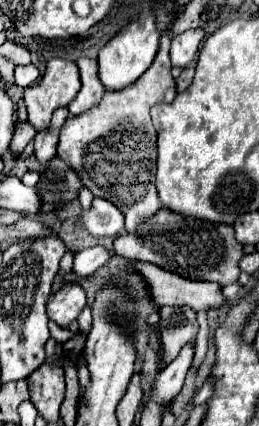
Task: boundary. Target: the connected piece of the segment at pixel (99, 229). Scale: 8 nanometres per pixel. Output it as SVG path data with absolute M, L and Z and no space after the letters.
M95 198L91 210L83 210L81 222L93 236L117 236L125 226L119 208L103 198Z

